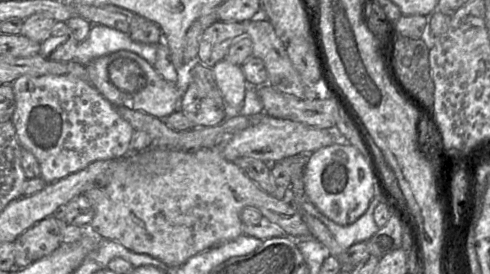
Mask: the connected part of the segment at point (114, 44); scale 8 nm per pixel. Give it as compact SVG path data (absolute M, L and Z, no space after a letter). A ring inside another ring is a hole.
M92 24L87 38L80 42L74 61L86 66L93 60L118 51L130 51L150 65L156 60L157 44L133 41L128 33L101 24Z

